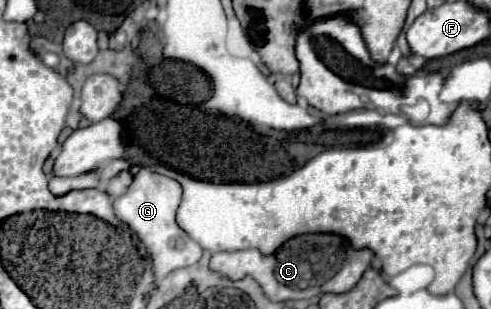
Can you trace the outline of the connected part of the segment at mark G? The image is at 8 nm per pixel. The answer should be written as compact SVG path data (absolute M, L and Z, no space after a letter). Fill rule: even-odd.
M141 167L141 171L133 177L129 191L113 201L117 217L127 223L147 245L153 257L153 269L157 279L165 277L173 269L195 265L203 255L203 249L175 221L175 211L181 203L181 195L183 189L175 179L151 171L149 167Z

